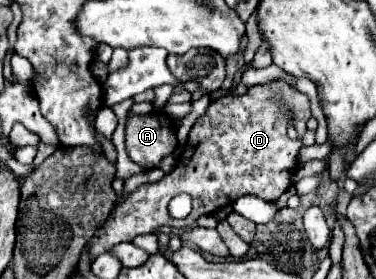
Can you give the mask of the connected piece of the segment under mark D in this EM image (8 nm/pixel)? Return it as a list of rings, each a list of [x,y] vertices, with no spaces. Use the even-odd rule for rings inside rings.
[[[270,82],[270,84],[264,84],[264,86],[252,86],[242,96],[226,94],[218,100],[212,100],[206,114],[190,130],[188,152],[182,152],[182,156],[178,160],[178,166],[170,174],[166,174],[162,180],[152,182],[152,184],[150,182],[142,184],[124,202],[120,202],[114,208],[114,212],[108,216],[108,220],[96,230],[96,234],[88,242],[90,262],[96,260],[100,254],[108,252],[118,242],[132,242],[140,234],[152,234],[156,228],[162,228],[162,226],[186,228],[186,226],[194,224],[200,216],[216,214],[224,206],[230,206],[240,196],[252,194],[252,196],[258,196],[266,202],[276,200],[292,184],[290,178],[294,176],[294,172],[298,168],[298,150],[302,148],[300,138],[306,132],[308,118],[310,118],[308,98],[304,94],[298,94],[298,90],[294,90],[292,86],[286,86],[286,82]],[[290,116],[294,116],[294,130],[298,132],[298,140],[292,140],[288,136],[288,118]],[[180,192],[186,192],[186,194],[192,196],[192,212],[184,220],[174,220],[168,214],[168,204]]]

